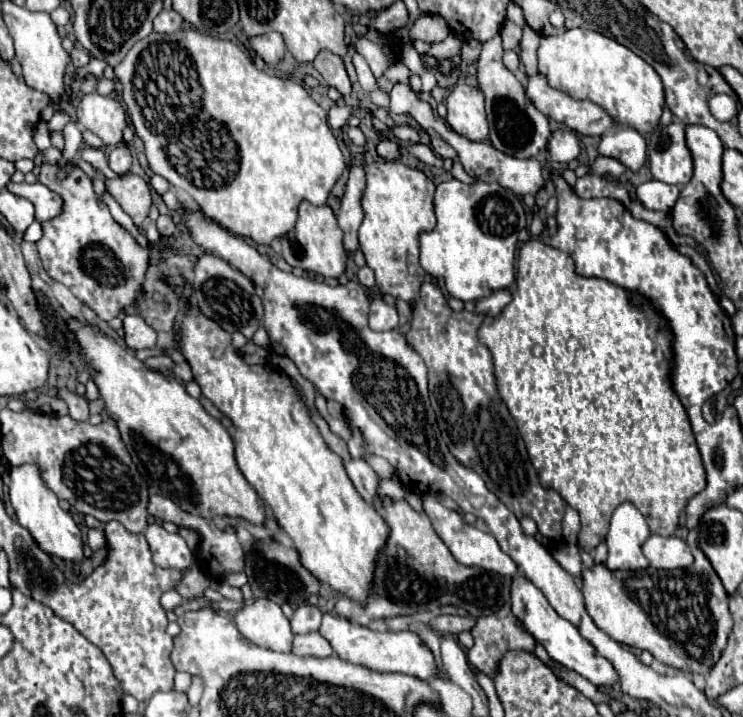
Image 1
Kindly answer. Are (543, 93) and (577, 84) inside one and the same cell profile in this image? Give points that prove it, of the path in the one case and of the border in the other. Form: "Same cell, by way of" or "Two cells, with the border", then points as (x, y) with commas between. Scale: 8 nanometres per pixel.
Two cells, with the border (539, 72), (546, 76), (550, 87), (563, 91), (572, 99), (592, 101), (592, 103), (607, 111), (617, 126)

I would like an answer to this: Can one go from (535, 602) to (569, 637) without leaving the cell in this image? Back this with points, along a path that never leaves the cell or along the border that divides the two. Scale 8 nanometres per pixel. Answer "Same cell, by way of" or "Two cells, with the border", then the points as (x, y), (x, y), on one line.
Same cell, by way of (543, 633), (571, 633)

